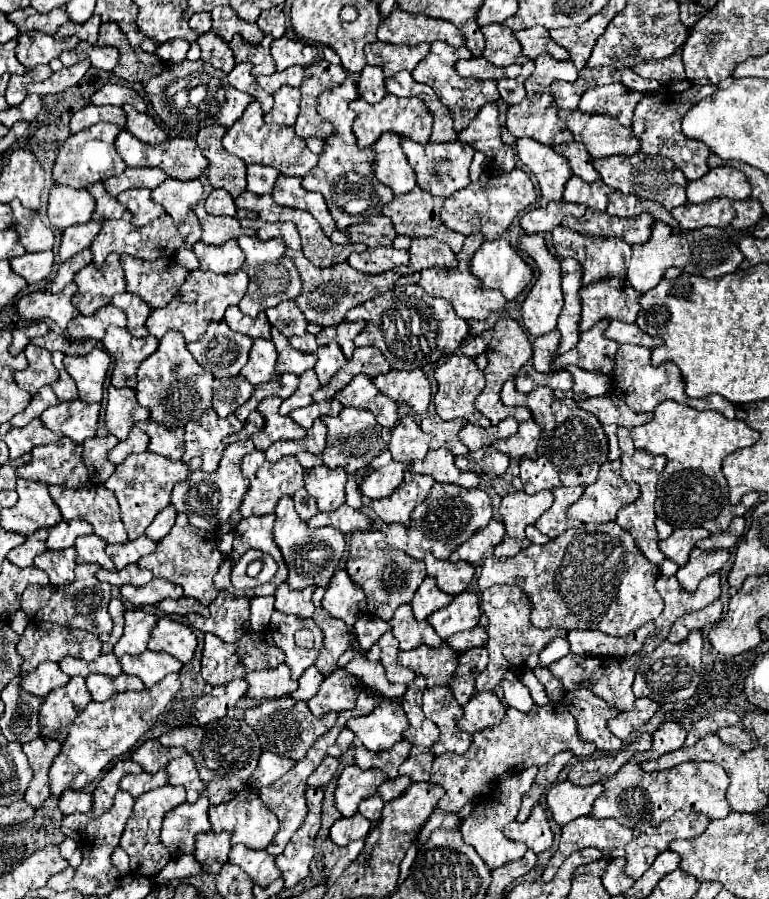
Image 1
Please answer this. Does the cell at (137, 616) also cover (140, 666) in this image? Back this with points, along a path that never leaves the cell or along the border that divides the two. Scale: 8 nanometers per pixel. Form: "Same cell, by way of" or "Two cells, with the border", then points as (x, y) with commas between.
Two cells, with the border (119, 658), (123, 657), (124, 655), (138, 656), (147, 650)

